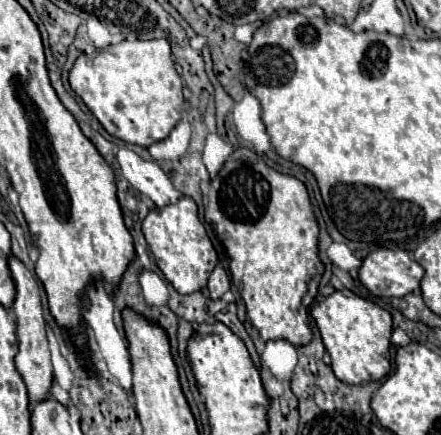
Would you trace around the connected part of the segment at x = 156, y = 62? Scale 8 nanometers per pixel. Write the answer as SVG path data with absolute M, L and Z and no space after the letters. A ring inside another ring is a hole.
M124 40L116 46L96 50L94 54L82 54L70 72L70 86L112 136L144 148L164 140L184 112L182 78L174 70L172 52L166 40Z

